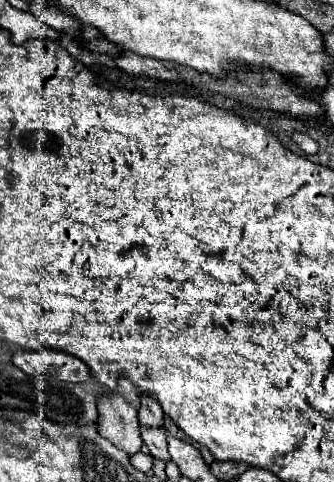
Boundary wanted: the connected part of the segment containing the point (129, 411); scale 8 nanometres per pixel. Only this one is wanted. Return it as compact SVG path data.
M126 377L118 379L118 387L114 391L98 395L100 433L128 455L134 455L142 447L138 407L138 389Z

